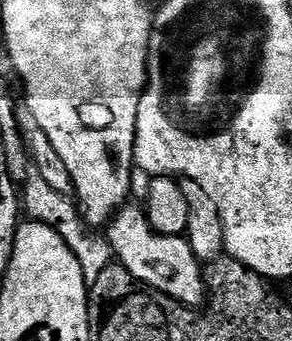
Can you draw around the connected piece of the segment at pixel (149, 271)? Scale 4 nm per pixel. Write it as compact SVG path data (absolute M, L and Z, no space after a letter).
M124 206L115 213L105 236L109 239L114 259L122 264L133 278L161 290L179 304L199 306L205 300L205 272L201 261L183 236L162 236L153 230L142 207Z

